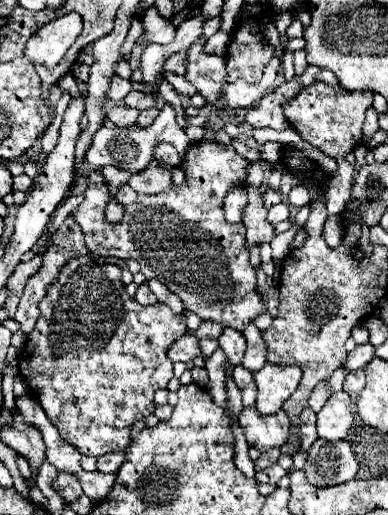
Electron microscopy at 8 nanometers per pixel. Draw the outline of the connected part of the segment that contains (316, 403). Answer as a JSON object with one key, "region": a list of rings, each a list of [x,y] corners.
{"region":[[[322,381],[310,395],[308,399],[308,407],[312,407],[314,413],[318,413],[324,405],[326,405],[326,399],[328,399],[328,387],[326,387],[326,381]]]}

